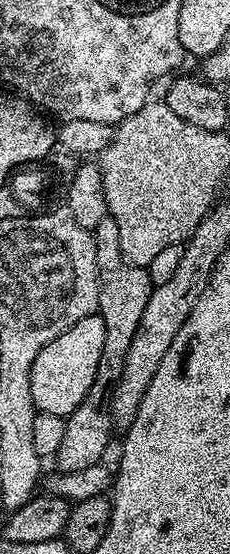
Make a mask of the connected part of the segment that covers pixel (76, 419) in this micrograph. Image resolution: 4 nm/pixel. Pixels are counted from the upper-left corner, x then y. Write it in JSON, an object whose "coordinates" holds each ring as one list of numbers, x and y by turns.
{"coordinates":[[106,215,94,229,95,252,97,253,97,269,99,270,99,309,97,314,105,321,105,349,101,349,101,365,97,369,97,377,81,405,72,415,66,416,65,437,61,441,61,449,53,456,56,468,65,473,77,473,77,469,89,469,89,465,103,463,103,454,111,443,111,400,109,389,123,368,125,357,129,353,129,345,133,341,133,333,137,333,137,325,141,321,141,313,145,313,145,305,149,301,153,284,145,267,136,267,128,263,121,253,121,245,117,237,117,221]]}

